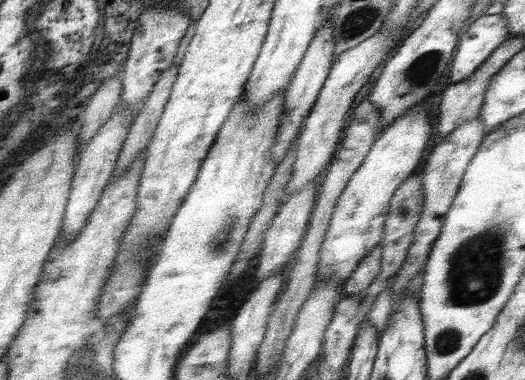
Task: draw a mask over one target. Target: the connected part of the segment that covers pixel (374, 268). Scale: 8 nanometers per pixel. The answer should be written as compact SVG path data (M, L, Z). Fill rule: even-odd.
M382 245L375 246L369 255L366 255L346 279L343 285L343 295L360 296L360 293L369 287L381 271Z

